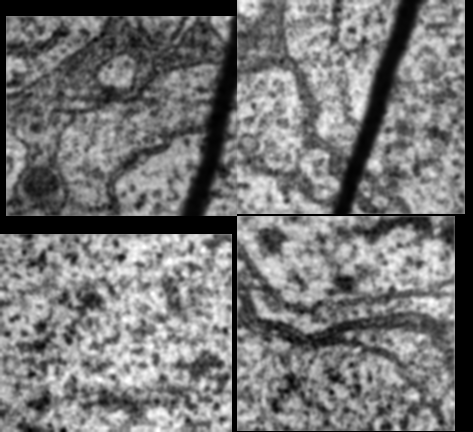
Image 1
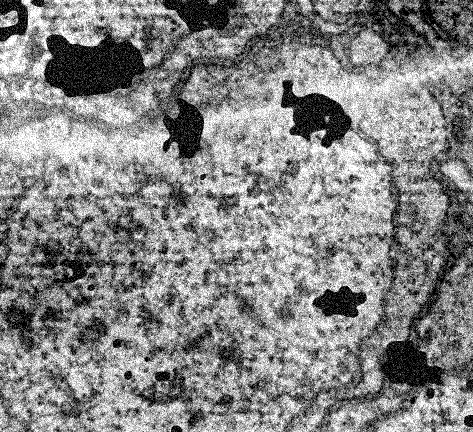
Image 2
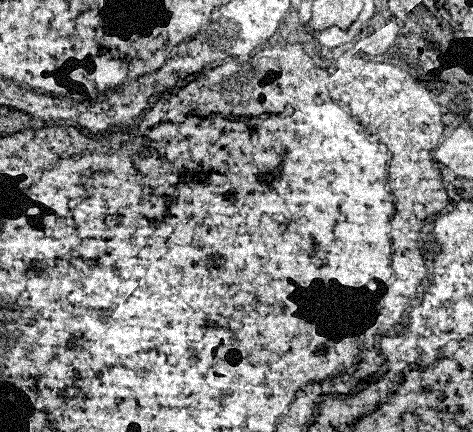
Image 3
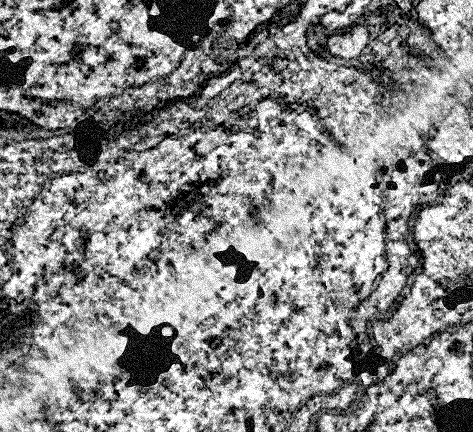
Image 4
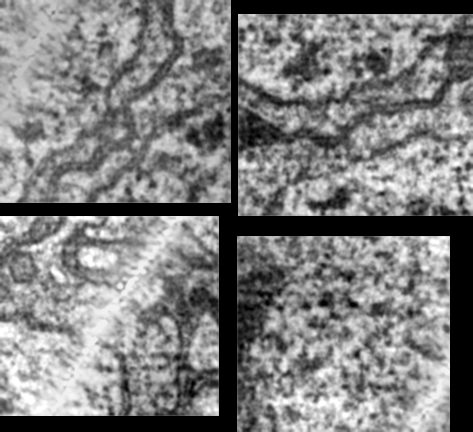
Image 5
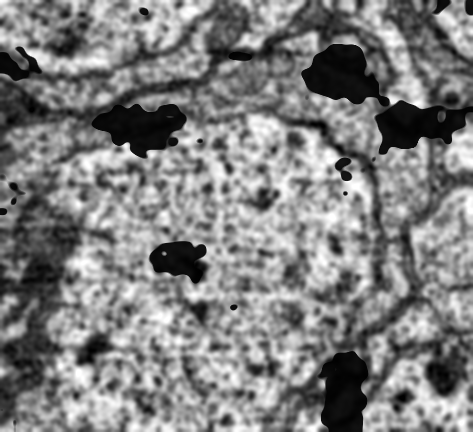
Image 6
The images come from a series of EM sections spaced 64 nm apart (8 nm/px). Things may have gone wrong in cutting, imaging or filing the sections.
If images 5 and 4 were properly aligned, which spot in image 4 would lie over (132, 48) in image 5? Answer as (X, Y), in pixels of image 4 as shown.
(375, 266)

